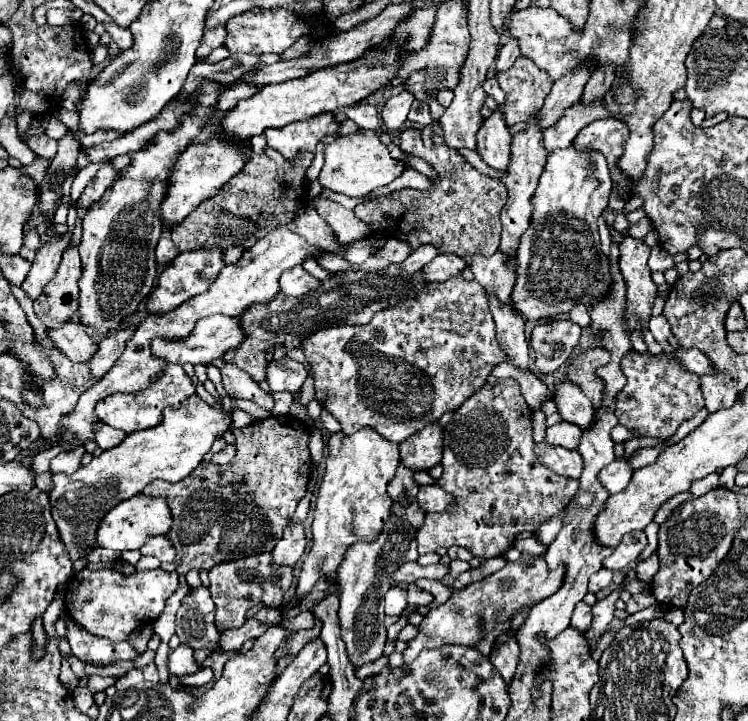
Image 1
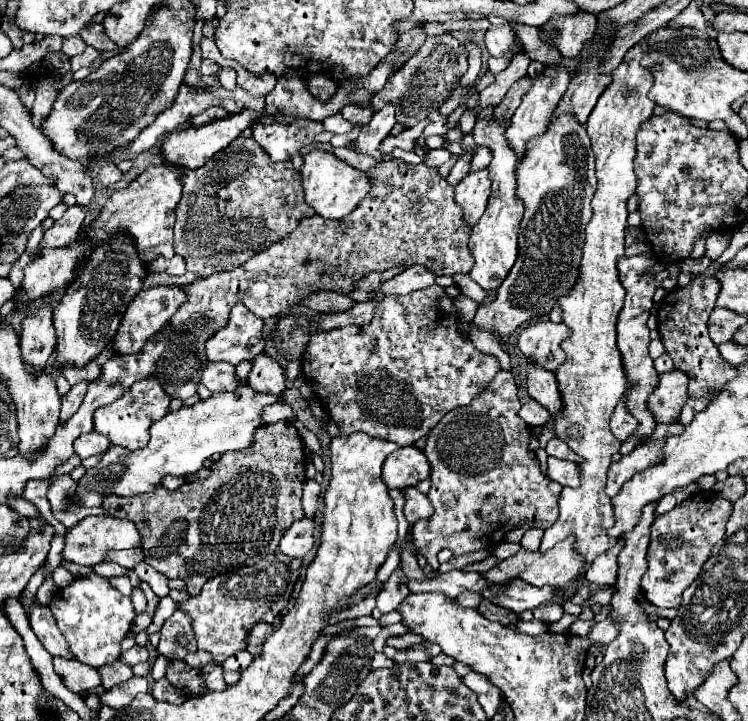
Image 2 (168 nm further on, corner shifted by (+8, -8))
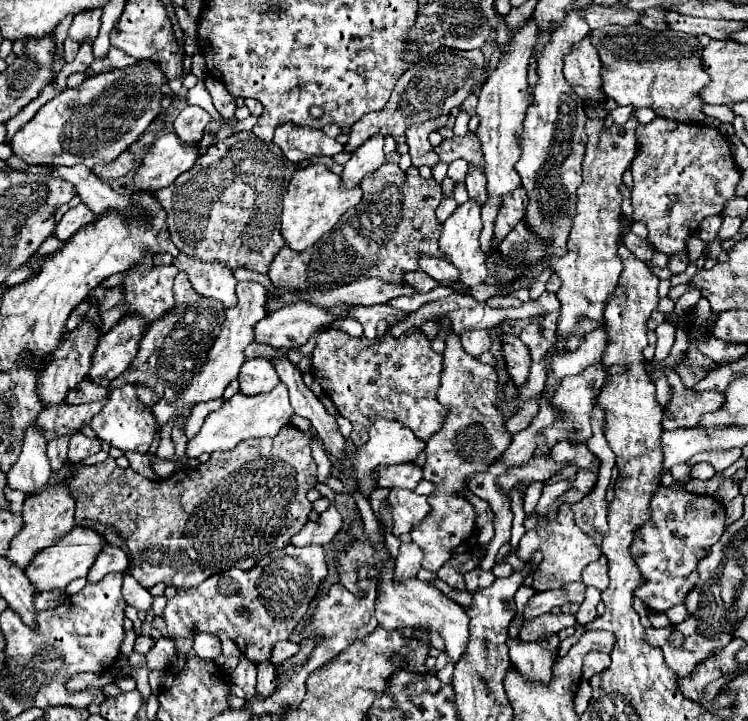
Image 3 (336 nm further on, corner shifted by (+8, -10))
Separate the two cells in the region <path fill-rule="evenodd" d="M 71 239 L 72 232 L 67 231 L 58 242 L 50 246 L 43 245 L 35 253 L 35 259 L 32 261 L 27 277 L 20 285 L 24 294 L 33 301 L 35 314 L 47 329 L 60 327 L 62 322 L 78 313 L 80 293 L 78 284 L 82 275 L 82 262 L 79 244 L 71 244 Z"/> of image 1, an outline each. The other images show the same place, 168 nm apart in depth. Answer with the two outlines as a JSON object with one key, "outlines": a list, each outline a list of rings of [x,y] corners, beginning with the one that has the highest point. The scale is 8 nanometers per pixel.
{"outlines":[[[[67,231],[62,235],[58,242],[54,242],[50,246],[43,245],[38,252],[35,253],[35,259],[32,261],[27,277],[23,280],[20,288],[24,290],[30,300],[34,301],[43,295],[45,286],[51,282],[51,279],[57,274],[60,266],[64,250],[68,243],[71,243],[72,232]]],[[[68,243],[57,274],[45,286],[43,295],[33,301],[35,314],[47,329],[60,327],[62,322],[78,313],[80,293],[78,284],[81,275],[79,244]]]]}

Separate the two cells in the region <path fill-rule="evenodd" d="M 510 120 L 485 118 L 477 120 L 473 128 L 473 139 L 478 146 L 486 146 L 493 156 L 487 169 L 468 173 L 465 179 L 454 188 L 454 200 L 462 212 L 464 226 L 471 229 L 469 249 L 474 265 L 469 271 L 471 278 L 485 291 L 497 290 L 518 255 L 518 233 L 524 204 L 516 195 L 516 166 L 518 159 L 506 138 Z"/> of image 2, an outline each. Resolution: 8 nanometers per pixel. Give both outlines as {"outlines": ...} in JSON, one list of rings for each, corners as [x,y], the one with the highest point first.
{"outlines":[[[[492,117],[477,120],[472,130],[475,143],[478,146],[486,146],[491,150],[491,156],[493,156],[487,168],[488,178],[491,180],[491,193],[488,204],[480,221],[471,229],[468,244],[472,258],[475,259],[471,271],[468,273],[485,291],[497,290],[507,274],[509,274],[512,266],[515,265],[518,255],[519,227],[524,214],[523,201],[516,195],[516,166],[519,160],[506,138],[509,125],[510,120]]],[[[488,169],[468,173],[454,188],[454,200],[462,212],[464,226],[472,229],[485,213],[491,193]]]]}

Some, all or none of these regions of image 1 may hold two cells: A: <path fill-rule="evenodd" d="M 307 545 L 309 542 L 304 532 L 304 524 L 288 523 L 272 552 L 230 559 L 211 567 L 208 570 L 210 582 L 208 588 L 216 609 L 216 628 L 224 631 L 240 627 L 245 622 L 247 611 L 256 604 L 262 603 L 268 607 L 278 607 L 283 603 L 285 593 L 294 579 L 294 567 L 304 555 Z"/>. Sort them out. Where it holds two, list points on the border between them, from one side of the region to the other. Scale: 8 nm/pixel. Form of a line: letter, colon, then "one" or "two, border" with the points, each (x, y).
A: two, border (270, 552), (271, 564), (274, 567), (284, 565), (291, 565), (293, 567)

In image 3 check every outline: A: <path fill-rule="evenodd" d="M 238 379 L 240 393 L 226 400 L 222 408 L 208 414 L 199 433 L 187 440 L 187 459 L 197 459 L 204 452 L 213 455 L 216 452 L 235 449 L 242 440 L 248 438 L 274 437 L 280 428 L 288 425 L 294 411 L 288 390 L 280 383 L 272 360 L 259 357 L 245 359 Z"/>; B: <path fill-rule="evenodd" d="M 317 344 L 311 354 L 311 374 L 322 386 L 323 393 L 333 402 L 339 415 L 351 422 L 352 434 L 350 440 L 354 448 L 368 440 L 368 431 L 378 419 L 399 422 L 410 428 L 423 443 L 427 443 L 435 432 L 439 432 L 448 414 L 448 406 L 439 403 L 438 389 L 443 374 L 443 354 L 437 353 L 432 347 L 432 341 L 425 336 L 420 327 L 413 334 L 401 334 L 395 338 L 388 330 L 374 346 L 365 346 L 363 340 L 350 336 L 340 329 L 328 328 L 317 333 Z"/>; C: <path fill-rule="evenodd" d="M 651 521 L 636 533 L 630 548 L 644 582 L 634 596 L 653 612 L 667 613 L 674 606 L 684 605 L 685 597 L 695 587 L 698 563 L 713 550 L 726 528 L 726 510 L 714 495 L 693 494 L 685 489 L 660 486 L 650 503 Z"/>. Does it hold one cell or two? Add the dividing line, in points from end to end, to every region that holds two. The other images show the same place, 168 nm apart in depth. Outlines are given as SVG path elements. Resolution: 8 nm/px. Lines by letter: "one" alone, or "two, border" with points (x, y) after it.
A: two, border (279, 382), (267, 392), (255, 395), (239, 393)
B: one
C: one

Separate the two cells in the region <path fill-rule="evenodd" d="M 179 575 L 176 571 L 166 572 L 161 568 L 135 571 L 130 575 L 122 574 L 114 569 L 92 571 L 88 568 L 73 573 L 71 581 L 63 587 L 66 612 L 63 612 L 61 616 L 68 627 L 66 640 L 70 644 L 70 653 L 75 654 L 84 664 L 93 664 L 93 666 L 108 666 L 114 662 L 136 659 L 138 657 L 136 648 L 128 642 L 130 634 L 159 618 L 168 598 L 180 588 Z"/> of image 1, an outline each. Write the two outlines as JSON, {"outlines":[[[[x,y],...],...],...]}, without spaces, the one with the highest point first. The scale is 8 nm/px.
{"outlines":[[[[84,568],[80,572],[73,573],[71,581],[63,587],[65,611],[72,622],[80,624],[90,634],[107,638],[112,642],[129,641],[130,634],[134,630],[159,618],[168,598],[180,588],[179,575],[176,571],[166,572],[161,568],[143,570],[141,572],[135,571],[134,574],[130,575],[122,574],[122,572],[114,569],[92,571]]],[[[63,612],[61,619],[67,623],[66,640],[70,644],[70,653],[75,654],[84,664],[108,666],[118,661],[133,661],[138,657],[136,648],[128,641],[112,642],[90,634],[80,624],[72,622],[66,612]]]]}

